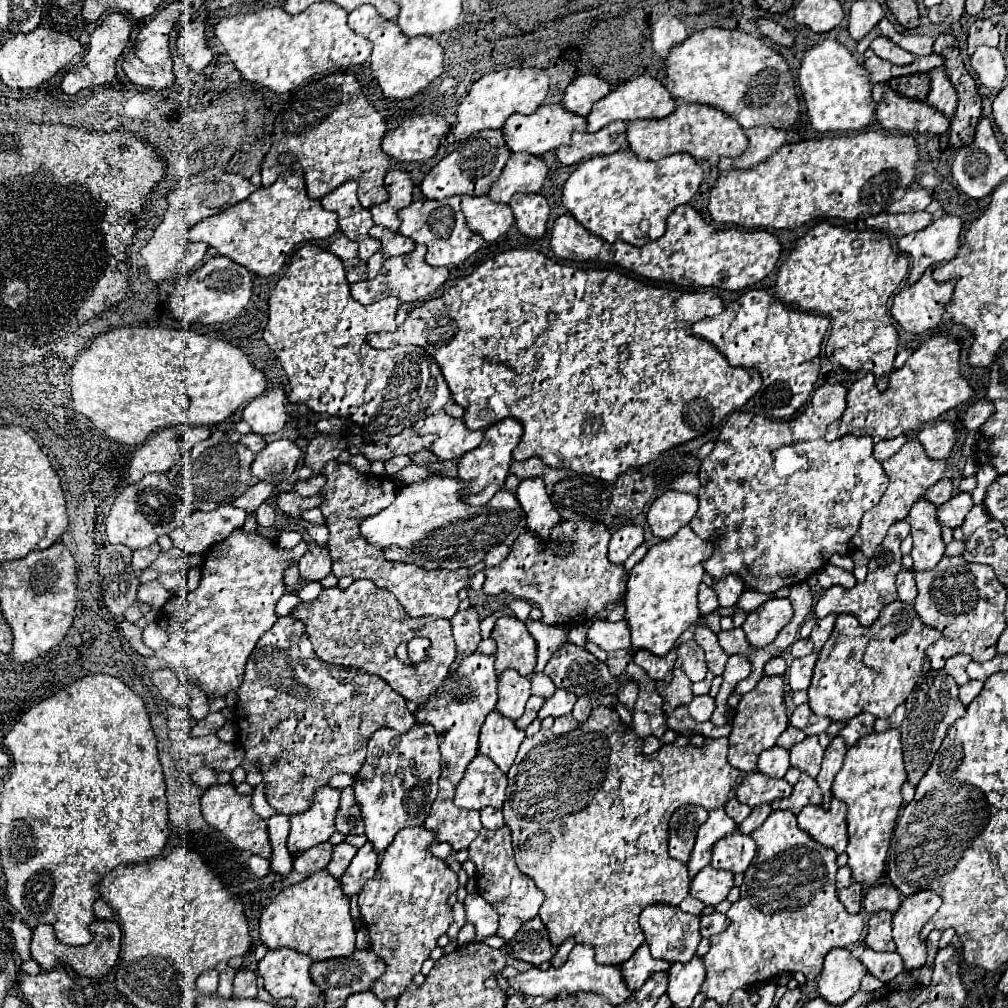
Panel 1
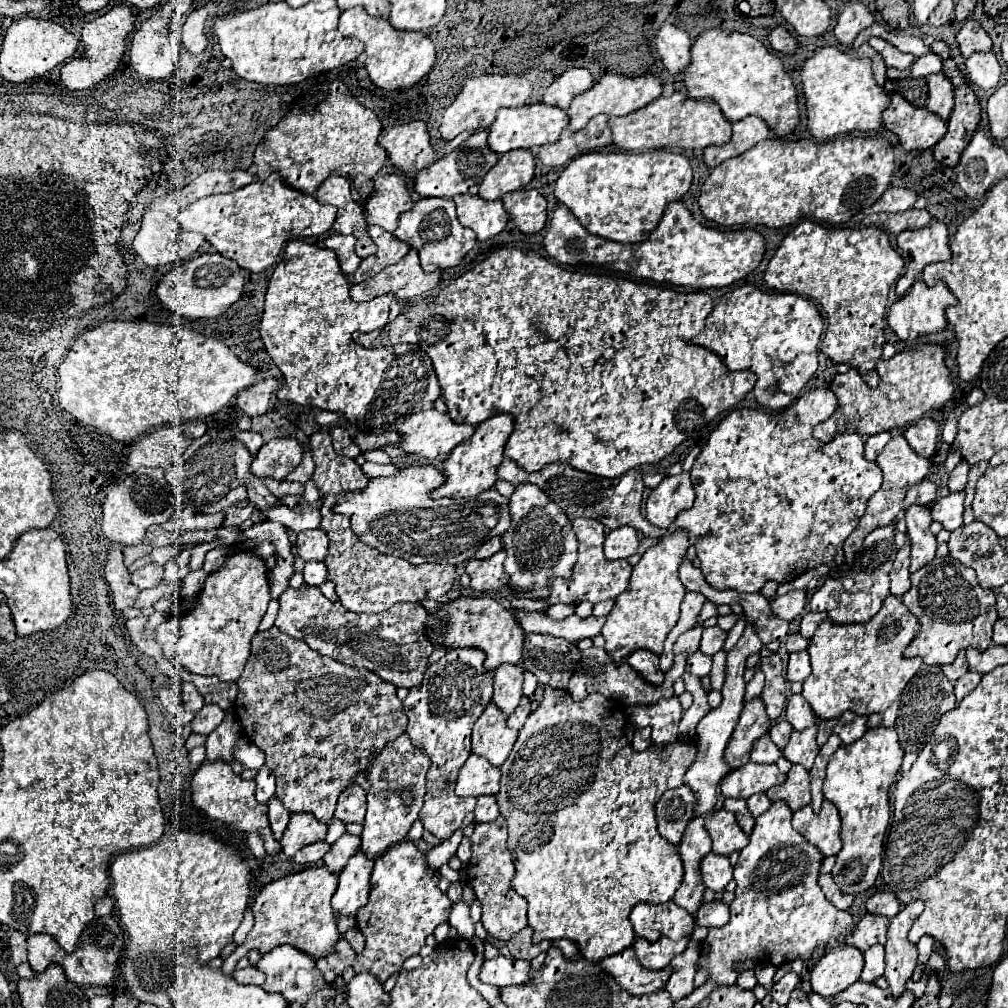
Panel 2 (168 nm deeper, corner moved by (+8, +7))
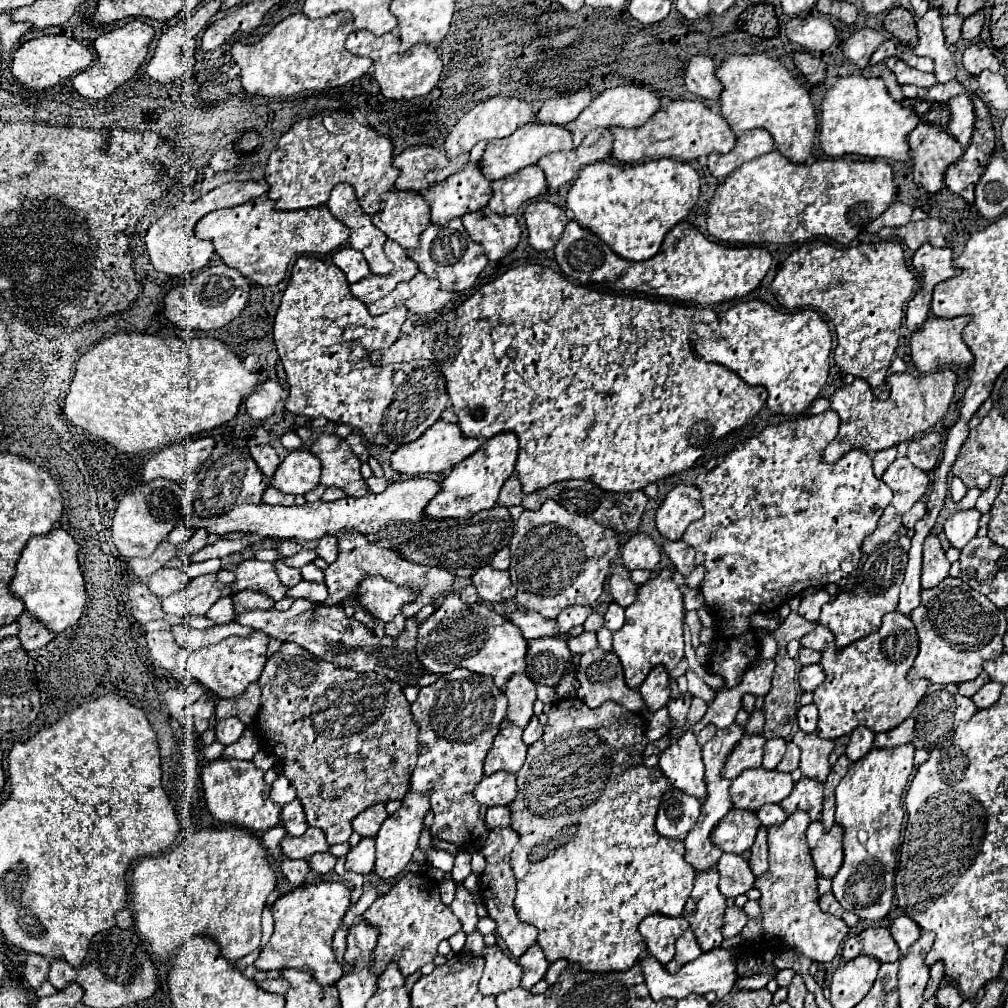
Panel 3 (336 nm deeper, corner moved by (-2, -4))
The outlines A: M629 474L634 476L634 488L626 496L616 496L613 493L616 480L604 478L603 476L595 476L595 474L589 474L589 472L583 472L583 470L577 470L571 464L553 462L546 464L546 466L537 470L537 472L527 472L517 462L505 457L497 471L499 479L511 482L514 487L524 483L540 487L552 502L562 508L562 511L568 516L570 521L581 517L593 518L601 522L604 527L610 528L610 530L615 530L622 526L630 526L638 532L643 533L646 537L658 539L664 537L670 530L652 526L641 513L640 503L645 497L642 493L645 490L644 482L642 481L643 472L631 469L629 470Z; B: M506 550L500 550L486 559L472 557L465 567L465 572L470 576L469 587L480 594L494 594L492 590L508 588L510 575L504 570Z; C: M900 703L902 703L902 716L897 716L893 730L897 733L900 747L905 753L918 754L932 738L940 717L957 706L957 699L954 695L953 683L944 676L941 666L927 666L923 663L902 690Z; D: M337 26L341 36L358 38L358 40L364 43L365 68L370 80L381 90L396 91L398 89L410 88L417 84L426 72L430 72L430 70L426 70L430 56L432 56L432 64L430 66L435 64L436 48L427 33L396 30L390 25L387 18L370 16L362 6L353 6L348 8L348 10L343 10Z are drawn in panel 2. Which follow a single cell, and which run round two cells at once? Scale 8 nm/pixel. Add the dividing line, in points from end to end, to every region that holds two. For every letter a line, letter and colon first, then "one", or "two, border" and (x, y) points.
A: one
B: one
C: one
D: one

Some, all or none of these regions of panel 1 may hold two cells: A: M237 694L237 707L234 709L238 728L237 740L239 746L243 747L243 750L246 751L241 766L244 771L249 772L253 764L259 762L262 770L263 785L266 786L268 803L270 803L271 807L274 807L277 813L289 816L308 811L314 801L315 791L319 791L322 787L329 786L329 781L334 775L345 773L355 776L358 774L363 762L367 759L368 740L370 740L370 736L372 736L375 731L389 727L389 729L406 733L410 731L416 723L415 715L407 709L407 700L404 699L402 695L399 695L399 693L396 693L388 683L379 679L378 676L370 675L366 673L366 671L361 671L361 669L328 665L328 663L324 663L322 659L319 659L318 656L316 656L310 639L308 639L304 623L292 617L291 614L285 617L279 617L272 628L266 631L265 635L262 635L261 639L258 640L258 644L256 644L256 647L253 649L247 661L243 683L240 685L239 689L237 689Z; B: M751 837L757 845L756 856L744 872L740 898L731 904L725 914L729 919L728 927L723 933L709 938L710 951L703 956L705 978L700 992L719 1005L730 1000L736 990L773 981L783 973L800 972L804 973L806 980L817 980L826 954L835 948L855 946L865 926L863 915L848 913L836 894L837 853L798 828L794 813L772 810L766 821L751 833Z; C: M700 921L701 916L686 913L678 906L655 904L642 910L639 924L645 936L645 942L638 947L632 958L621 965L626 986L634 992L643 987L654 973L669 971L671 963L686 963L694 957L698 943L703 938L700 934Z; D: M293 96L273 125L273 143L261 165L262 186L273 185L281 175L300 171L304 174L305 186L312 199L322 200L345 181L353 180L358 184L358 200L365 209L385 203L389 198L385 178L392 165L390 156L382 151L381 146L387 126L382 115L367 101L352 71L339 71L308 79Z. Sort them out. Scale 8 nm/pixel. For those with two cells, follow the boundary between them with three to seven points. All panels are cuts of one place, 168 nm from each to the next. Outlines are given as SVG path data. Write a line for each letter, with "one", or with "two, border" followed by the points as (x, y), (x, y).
A: one
B: one
C: two, border (645, 941), (650, 953), (655, 958), (662, 958), (670, 964)
D: one

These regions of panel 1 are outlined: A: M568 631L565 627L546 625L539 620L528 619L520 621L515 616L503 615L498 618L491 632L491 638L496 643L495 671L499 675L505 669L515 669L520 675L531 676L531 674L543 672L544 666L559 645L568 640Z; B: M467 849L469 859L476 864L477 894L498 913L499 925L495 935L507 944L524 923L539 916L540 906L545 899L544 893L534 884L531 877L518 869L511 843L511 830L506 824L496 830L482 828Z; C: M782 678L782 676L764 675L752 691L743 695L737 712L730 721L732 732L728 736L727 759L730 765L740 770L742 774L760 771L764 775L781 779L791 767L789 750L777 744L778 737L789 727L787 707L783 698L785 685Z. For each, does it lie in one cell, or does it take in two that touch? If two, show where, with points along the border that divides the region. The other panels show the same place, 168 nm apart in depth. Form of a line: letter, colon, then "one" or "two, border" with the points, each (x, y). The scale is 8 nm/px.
A: two, border (525, 622), (525, 626), (535, 643), (536, 649), (533, 673)
B: one
C: two, border (777, 744), (766, 748), (757, 757), (755, 767), (757, 770)

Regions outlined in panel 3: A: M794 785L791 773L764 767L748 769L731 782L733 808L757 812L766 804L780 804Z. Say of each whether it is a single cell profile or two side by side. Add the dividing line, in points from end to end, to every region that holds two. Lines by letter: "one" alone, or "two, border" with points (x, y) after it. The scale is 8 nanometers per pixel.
A: one

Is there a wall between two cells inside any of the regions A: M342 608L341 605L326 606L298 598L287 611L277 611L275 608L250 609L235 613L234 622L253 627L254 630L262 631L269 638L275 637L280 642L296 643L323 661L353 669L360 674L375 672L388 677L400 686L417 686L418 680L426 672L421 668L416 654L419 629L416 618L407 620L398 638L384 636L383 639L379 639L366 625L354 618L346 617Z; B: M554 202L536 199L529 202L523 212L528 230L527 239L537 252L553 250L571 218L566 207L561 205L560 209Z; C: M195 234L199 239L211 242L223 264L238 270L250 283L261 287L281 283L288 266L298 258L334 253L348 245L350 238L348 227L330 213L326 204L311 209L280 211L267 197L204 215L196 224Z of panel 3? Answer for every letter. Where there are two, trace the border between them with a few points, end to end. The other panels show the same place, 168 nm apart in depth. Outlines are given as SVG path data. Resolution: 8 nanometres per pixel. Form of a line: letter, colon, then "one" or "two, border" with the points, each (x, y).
A: one
B: one
C: one

